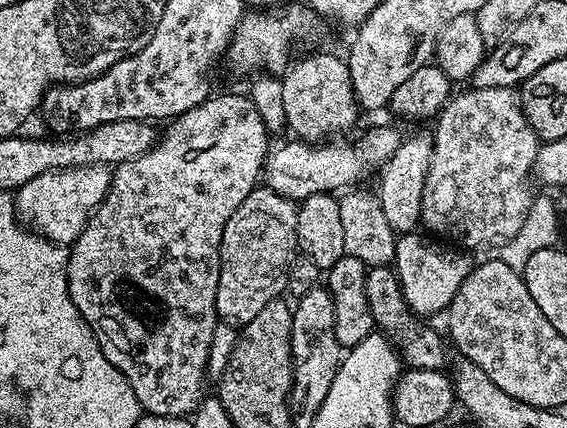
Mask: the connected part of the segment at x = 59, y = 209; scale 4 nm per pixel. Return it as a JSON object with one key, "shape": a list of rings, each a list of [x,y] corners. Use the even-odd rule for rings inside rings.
{"shape":[[[86,165],[83,169],[53,169],[49,173],[35,175],[35,179],[23,183],[16,190],[16,216],[20,224],[28,227],[36,236],[62,247],[72,246],[89,222],[93,210],[105,197],[110,176],[110,170],[104,165]]]}

